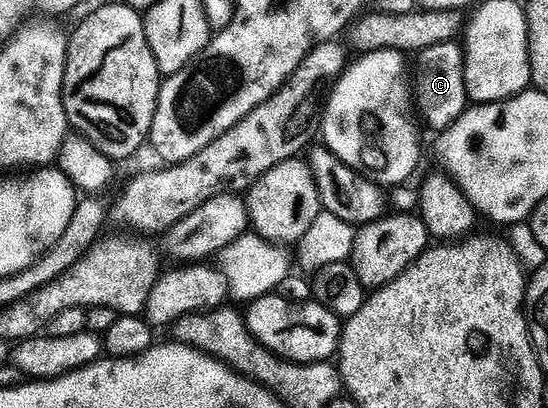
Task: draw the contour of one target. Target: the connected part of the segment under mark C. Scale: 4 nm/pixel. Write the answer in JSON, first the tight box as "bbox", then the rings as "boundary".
{"bbox":[412,42,468,134],"boundary":[[[458,42],[448,44],[437,44],[428,46],[424,51],[417,53],[418,65],[412,68],[412,100],[416,105],[416,112],[419,117],[426,119],[430,128],[435,128],[435,133],[441,134],[465,114],[468,107],[466,95],[466,79],[464,78],[464,66],[466,65],[466,54],[463,45]]]}

